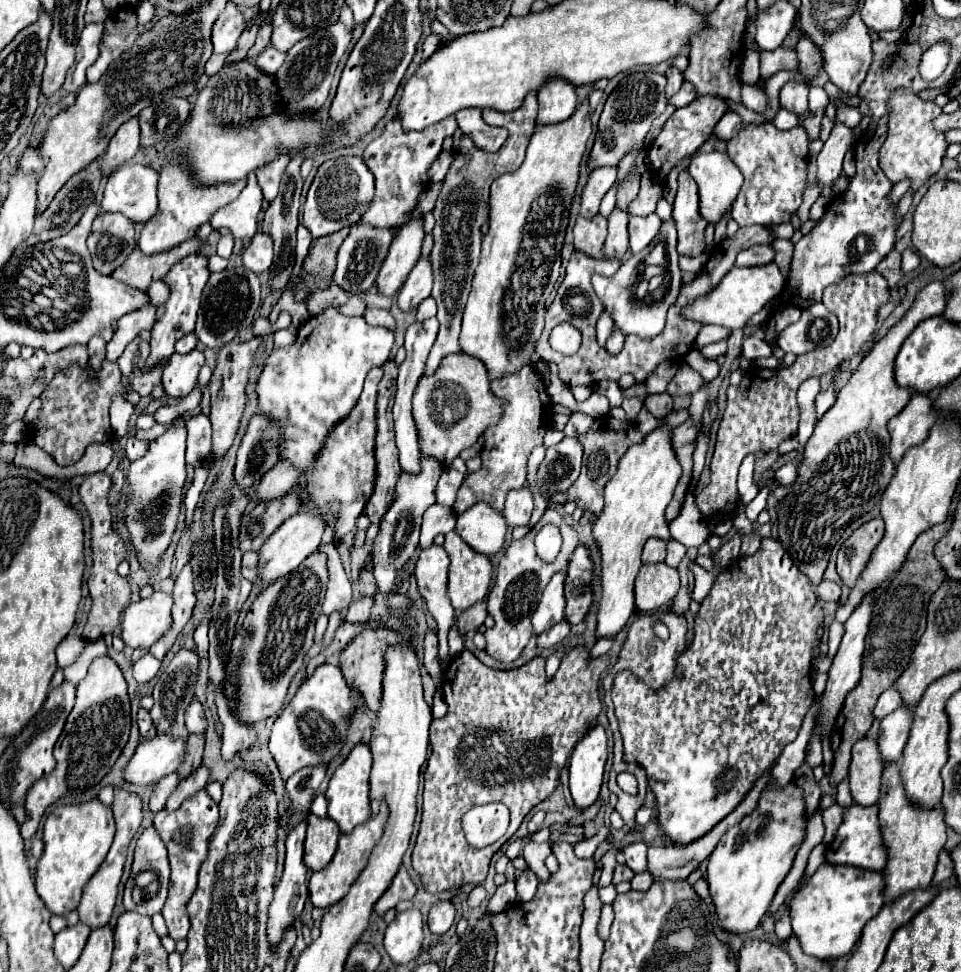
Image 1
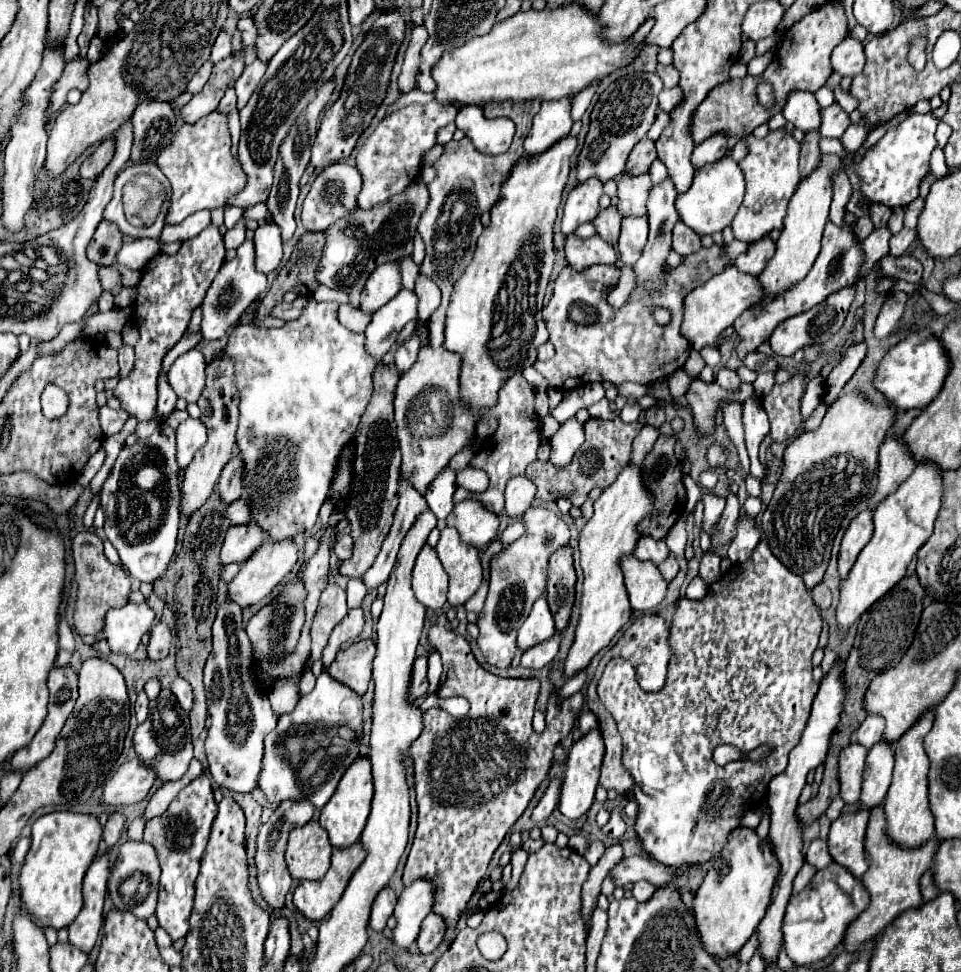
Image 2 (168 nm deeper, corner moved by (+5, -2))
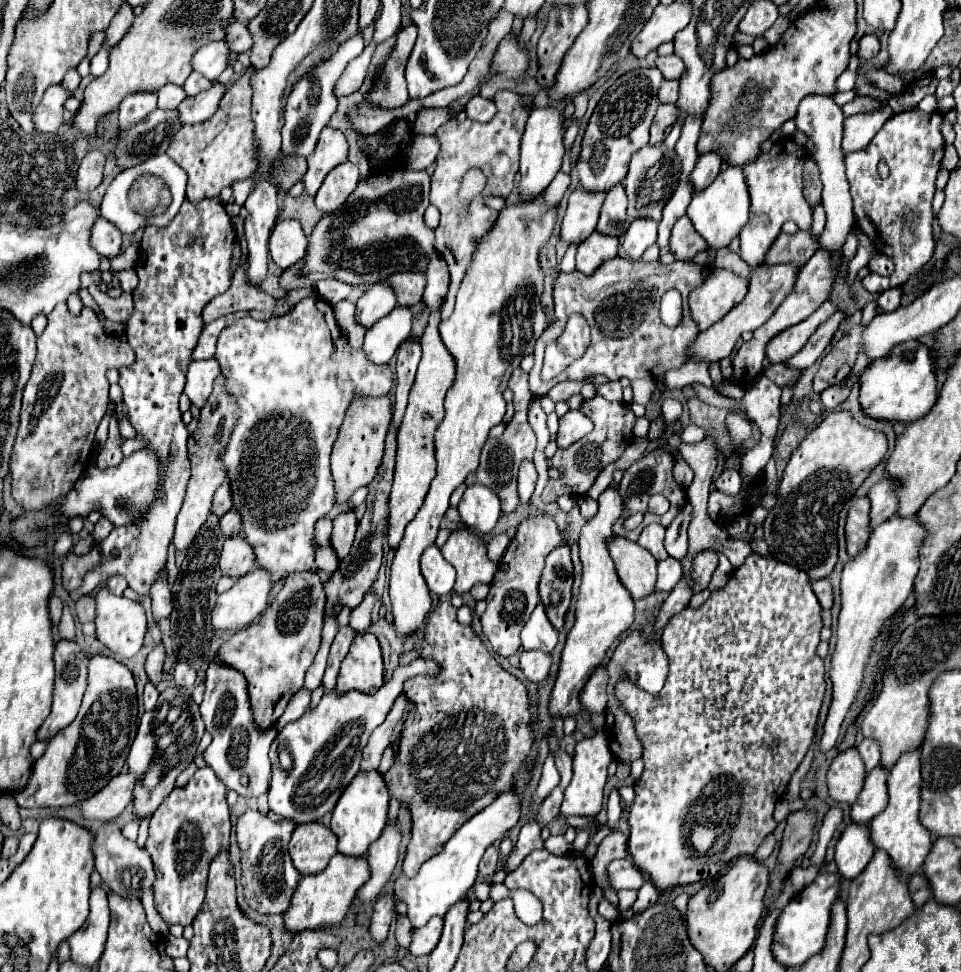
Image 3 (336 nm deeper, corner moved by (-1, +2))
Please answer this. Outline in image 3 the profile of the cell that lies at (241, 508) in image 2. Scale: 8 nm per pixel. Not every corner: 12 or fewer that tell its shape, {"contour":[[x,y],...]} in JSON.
{"contour":[[229,510],[219,520],[223,538],[241,534],[237,510]]}

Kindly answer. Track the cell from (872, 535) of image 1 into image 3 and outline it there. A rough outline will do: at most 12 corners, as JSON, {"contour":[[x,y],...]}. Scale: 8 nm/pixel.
{"contour":[[869,498],[851,506],[845,522],[849,556],[869,540]]}

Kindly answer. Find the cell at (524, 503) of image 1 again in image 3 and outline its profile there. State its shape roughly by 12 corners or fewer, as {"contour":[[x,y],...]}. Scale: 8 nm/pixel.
{"contour":[[523,460],[519,468],[519,498],[529,502],[537,470],[533,460]]}

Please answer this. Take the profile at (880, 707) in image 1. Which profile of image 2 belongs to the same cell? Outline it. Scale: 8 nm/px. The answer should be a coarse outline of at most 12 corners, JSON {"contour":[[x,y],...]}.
{"contour":[[867,714],[857,742],[871,748],[883,736],[883,718]]}

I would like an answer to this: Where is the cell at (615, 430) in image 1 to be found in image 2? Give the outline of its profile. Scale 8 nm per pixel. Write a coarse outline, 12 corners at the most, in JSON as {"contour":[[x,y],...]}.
{"contour":[[585,422],[585,442],[567,468],[535,460],[537,500],[581,508],[631,460],[643,424]]}

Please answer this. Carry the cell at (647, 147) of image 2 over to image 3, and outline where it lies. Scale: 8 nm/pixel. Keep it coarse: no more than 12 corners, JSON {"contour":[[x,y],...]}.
{"contour":[[661,104],[651,126],[651,144],[677,120],[677,104]]}

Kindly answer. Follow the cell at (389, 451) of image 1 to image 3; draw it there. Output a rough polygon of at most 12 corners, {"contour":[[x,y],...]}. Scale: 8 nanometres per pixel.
{"contour":[[395,430],[369,484],[351,554],[325,582],[327,604],[357,608],[387,540]]}

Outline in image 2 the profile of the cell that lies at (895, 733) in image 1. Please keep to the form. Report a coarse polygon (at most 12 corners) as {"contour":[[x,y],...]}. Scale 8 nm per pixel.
{"contour":[[879,740],[867,756],[861,808],[885,800],[893,744]]}

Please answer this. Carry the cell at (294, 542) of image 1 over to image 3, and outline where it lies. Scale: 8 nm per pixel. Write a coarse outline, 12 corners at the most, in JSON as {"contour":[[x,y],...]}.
{"contour":[[255,568],[217,596],[213,630],[241,630],[269,604],[271,576]]}

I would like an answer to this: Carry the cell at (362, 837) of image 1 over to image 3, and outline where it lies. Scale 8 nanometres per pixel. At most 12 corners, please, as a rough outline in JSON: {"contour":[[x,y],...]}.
{"contour":[[335,854],[303,876],[283,914],[299,934],[339,924],[369,880],[365,858]]}

